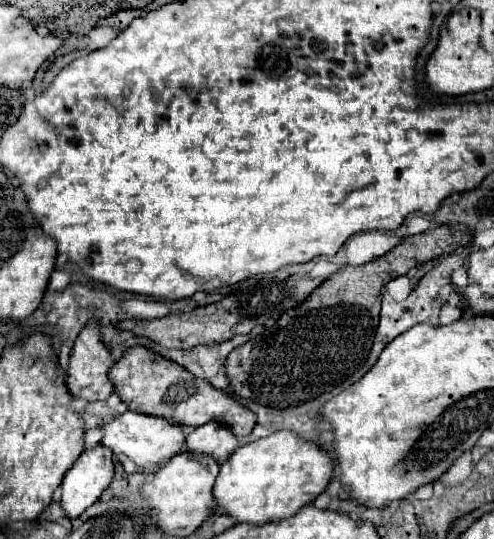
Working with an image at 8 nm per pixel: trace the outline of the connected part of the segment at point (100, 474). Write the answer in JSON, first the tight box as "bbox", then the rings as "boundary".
{"bbox":[60,445,114,519],"boundary":[[[96,445],[94,449],[86,449],[78,461],[72,465],[72,469],[66,473],[64,481],[62,481],[62,497],[60,497],[60,505],[66,513],[68,519],[78,519],[90,505],[94,505],[98,501],[98,497],[102,495],[102,491],[110,485],[114,475],[114,463],[112,463],[112,451],[108,451],[106,447]]]}

